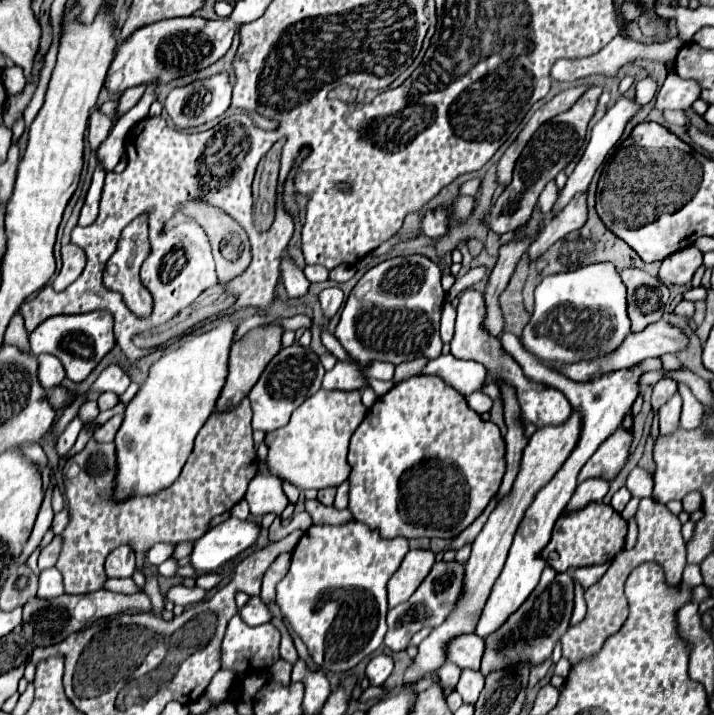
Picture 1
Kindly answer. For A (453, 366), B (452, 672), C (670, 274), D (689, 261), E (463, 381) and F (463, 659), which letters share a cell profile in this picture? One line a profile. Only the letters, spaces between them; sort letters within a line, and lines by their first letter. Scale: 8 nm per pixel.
A E
B
C D
F

